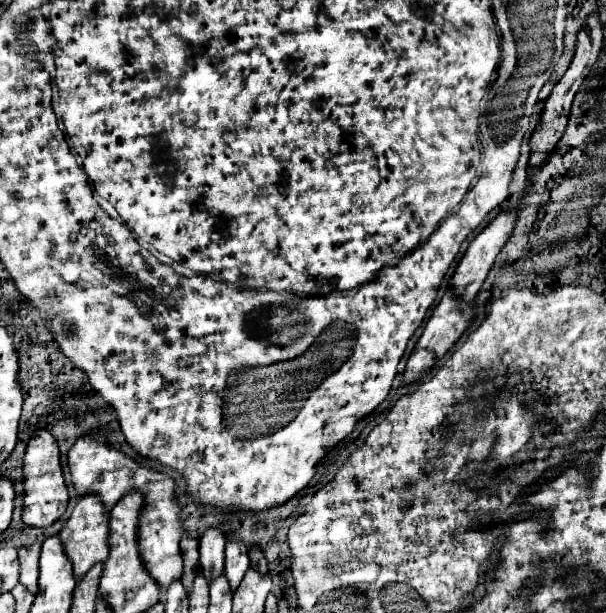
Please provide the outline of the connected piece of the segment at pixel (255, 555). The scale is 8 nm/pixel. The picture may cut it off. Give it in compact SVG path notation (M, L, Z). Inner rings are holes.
M252 545L248 553L250 553L250 565L260 573L268 573L268 565L266 565L266 557L264 557L262 549L258 545Z

